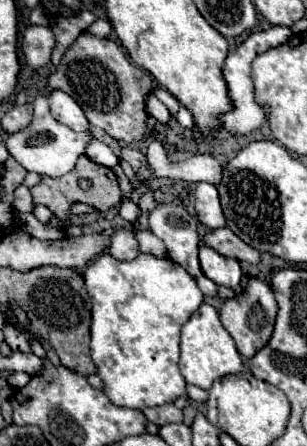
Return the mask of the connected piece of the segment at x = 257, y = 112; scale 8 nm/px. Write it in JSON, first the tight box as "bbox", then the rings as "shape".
{"bbox":[221,27,291,135],"shape":[[[271,27],[267,31],[257,31],[257,33],[251,33],[235,51],[231,51],[227,55],[227,61],[225,61],[225,67],[223,67],[223,77],[227,81],[227,87],[229,87],[229,97],[235,105],[233,111],[225,113],[221,119],[223,119],[223,129],[229,131],[229,133],[235,133],[235,135],[249,135],[253,133],[257,127],[261,127],[261,123],[265,121],[265,107],[261,107],[255,97],[253,97],[253,79],[251,79],[251,63],[253,59],[259,55],[259,53],[265,53],[267,49],[273,49],[277,45],[283,45],[287,39],[291,37],[291,29],[289,27]]]}

